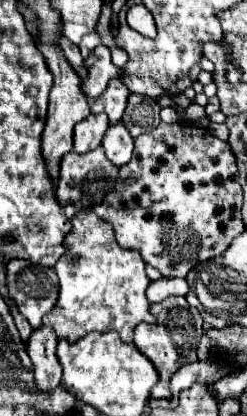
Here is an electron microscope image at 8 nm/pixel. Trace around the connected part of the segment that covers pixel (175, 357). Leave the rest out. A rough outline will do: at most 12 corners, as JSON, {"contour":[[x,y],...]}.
{"contour":[[183,297],[159,303],[157,325],[141,323],[133,343],[161,373],[151,397],[197,361],[203,319]]}

